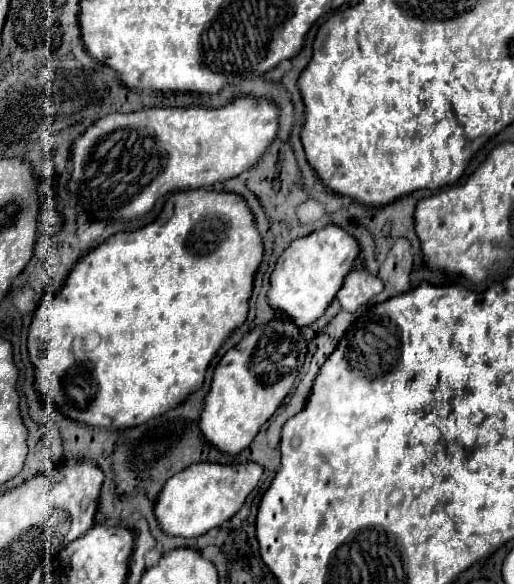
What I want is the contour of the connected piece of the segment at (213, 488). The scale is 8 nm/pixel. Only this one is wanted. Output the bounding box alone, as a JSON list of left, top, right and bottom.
[155,461,263,537]

